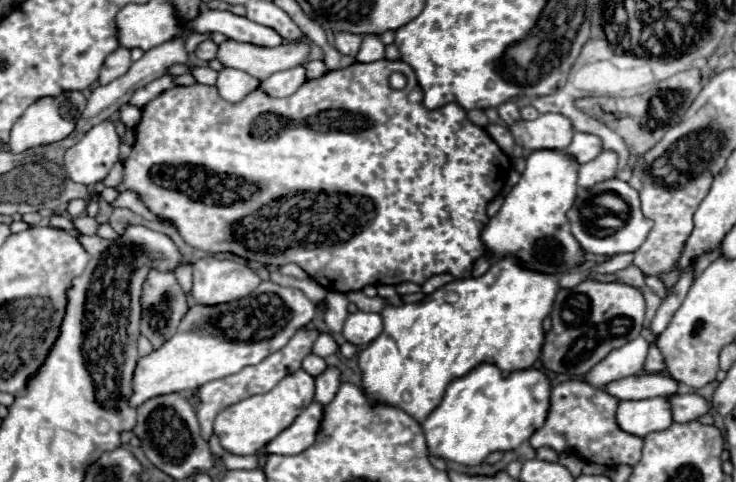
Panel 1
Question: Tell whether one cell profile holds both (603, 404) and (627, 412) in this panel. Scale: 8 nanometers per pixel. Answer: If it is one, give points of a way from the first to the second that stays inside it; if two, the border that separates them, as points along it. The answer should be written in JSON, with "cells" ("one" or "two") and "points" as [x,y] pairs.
{"cells":"two","points":[[620,401],[616,413],[619,426],[625,432],[644,439]]}

